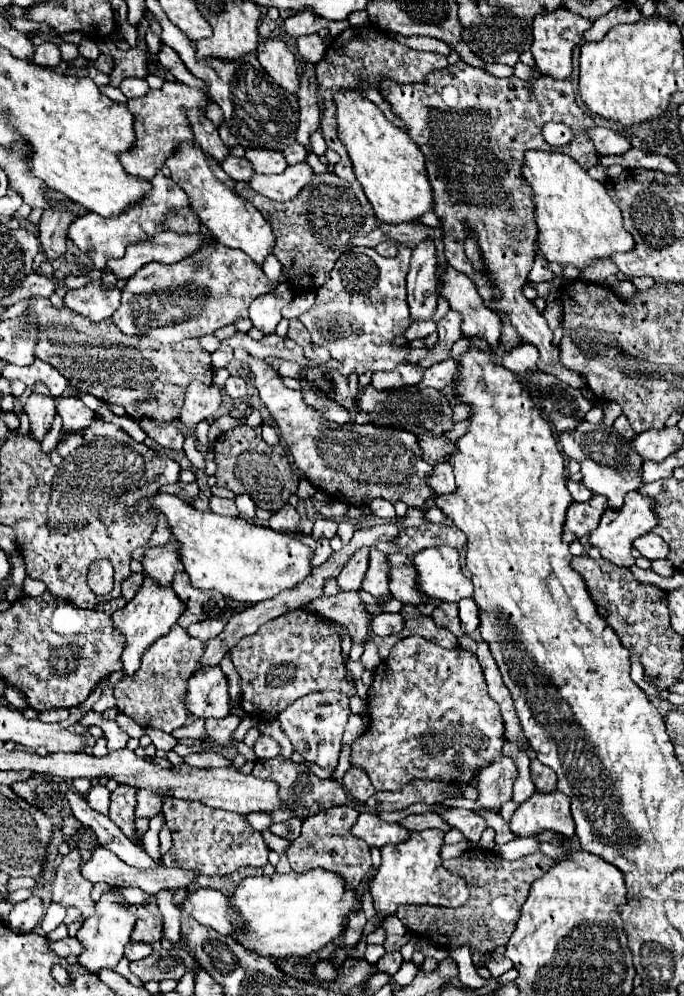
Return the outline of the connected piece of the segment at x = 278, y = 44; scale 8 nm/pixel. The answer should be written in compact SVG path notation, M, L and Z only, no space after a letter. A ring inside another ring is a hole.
M270 37L258 43L258 61L268 71L268 75L278 83L282 89L290 91L292 95L298 93L300 81L296 73L296 59L286 47L284 41Z

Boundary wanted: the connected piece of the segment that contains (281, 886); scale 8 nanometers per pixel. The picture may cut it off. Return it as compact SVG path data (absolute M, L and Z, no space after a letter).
M326 869L306 871L306 875L290 871L284 875L248 877L230 897L230 905L240 913L242 925L248 931L248 935L238 937L238 941L258 955L276 959L322 951L322 947L344 935L350 915L360 913L356 891L346 889L342 875Z

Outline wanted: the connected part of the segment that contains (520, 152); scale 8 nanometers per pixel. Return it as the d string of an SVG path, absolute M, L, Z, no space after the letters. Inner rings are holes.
M458 61L456 65L448 65L446 69L434 71L434 75L430 77L432 81L426 79L424 83L414 85L400 85L390 79L382 79L382 91L394 113L406 123L408 135L414 139L414 143L418 143L426 157L426 169L434 189L434 211L442 219L446 259L456 271L472 279L486 307L494 311L502 321L508 321L518 331L522 343L534 345L540 351L540 359L544 363L558 363L560 347L552 343L552 331L542 311L538 311L534 303L528 301L522 293L522 287L526 285L526 277L534 263L534 239L538 233L538 229L534 227L534 191L530 191L526 179L522 179L522 159L526 149L554 151L556 147L544 141L542 127L548 121L562 121L572 129L574 139L558 149L570 155L584 169L598 165L598 153L594 151L594 143L588 135L594 117L576 103L576 93L570 79L538 77L534 81L522 81L516 75L500 79L484 69L470 67L462 61ZM468 237L476 237L484 271L474 269L474 265L466 259L464 241ZM494 291L500 291L500 297L496 297Z

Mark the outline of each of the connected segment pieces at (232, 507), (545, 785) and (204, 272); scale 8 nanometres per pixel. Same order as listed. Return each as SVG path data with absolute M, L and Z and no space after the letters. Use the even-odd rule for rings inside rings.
M210 497L210 509L218 515L228 515L228 517L238 517L238 507L232 499L220 499L220 497Z
M538 759L530 761L530 775L538 791L554 791L556 789L556 775L550 771L550 767L538 763Z
M214 241L214 245L204 247L184 261L144 265L142 271L126 279L120 307L112 319L126 335L148 335L164 345L172 345L186 337L214 333L220 327L248 317L248 305L274 287L276 281L270 281L243 251Z

